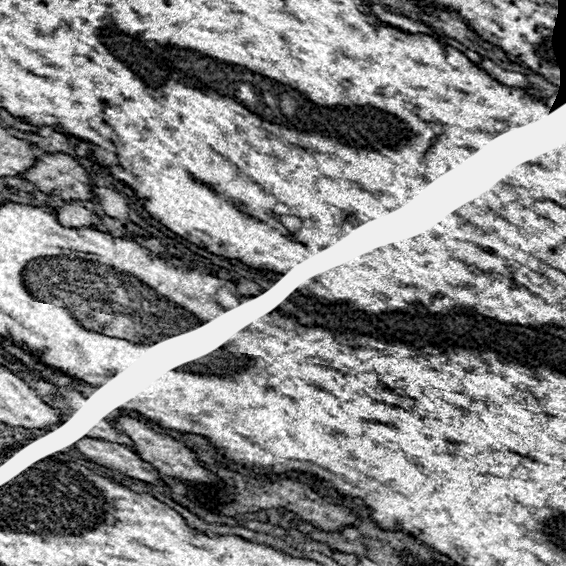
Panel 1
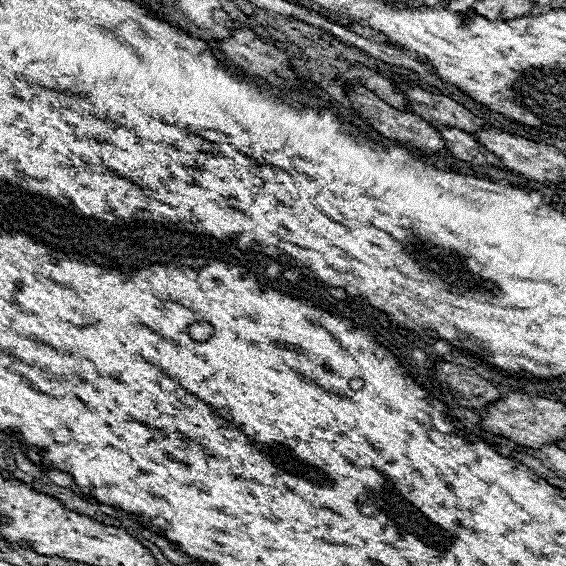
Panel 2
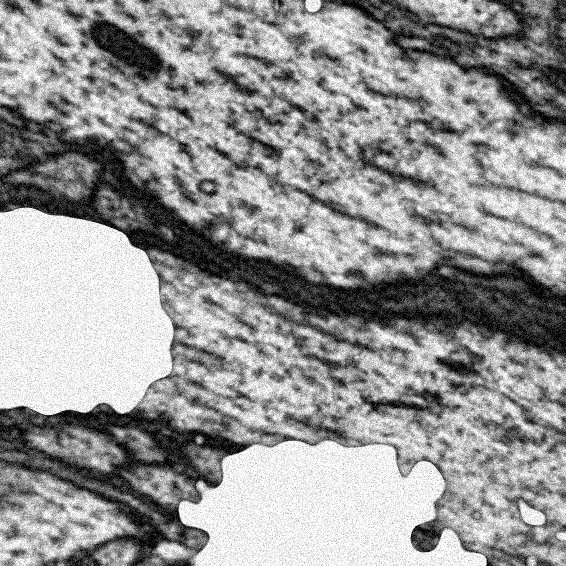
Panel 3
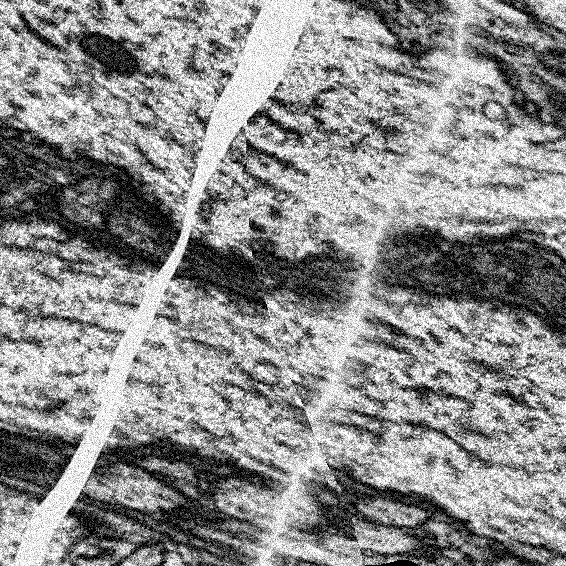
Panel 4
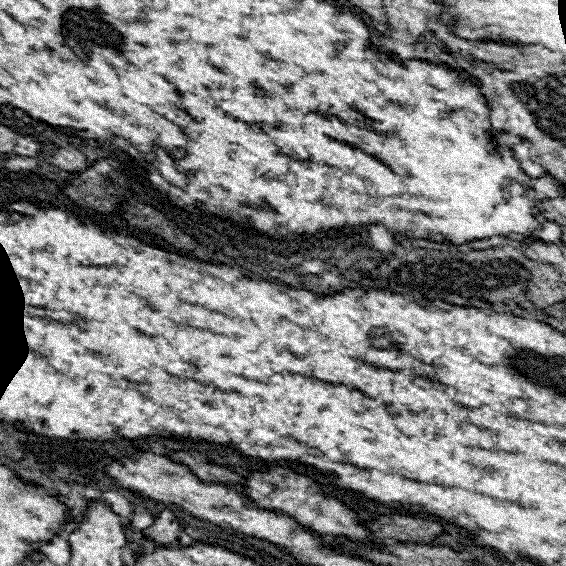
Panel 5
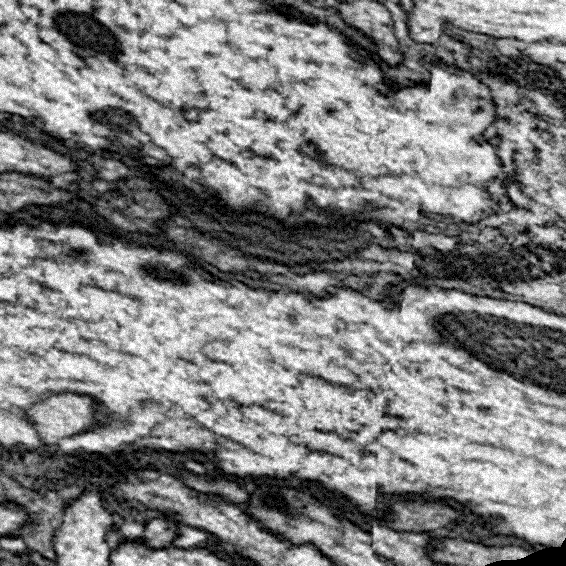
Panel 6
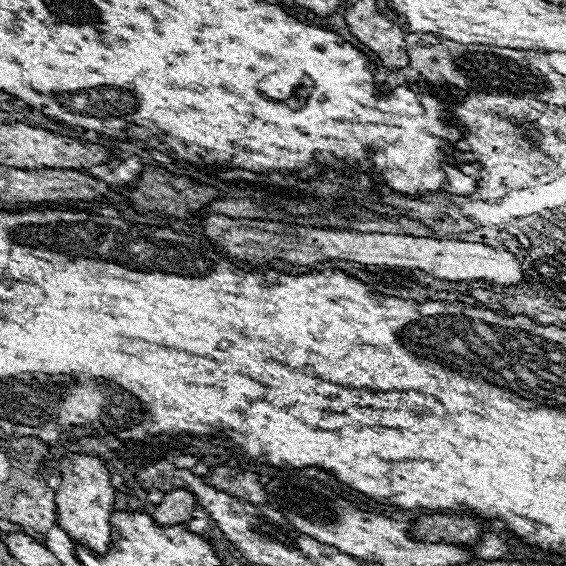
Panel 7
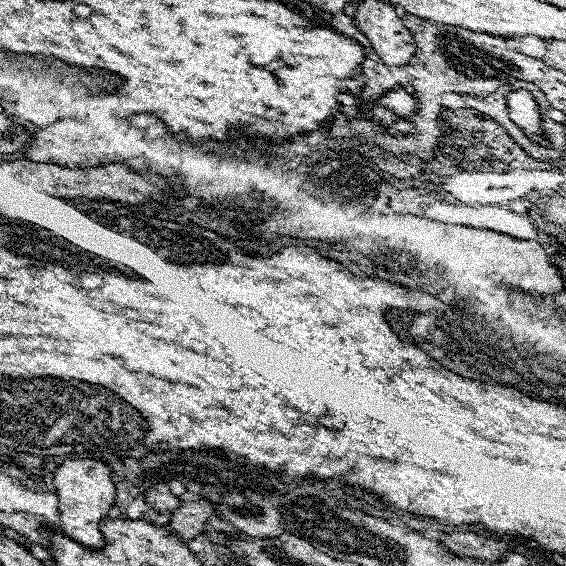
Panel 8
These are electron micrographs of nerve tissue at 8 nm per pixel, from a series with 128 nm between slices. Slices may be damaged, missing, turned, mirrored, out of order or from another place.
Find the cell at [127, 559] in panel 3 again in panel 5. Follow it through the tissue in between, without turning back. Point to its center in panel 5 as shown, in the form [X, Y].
[166, 531]

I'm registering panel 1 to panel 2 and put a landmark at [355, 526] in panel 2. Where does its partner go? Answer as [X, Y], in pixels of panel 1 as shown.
[171, 25]

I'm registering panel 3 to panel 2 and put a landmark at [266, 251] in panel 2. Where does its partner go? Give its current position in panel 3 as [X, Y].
[308, 315]

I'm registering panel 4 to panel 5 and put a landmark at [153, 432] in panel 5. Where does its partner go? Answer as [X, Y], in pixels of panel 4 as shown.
[148, 451]

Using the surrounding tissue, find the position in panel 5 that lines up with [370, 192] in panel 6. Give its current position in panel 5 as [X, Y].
[358, 176]

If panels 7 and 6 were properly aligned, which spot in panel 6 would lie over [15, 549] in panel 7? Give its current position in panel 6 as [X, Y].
[14, 562]

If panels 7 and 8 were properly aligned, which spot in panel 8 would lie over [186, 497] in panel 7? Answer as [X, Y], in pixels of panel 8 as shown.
[184, 520]

